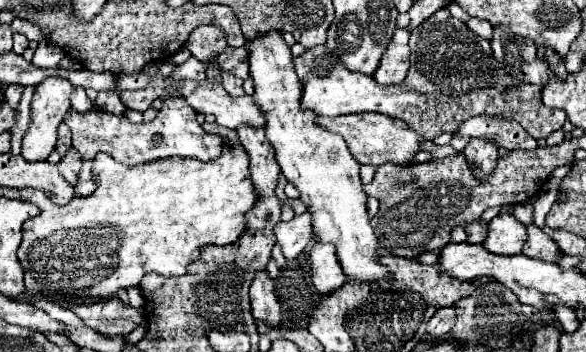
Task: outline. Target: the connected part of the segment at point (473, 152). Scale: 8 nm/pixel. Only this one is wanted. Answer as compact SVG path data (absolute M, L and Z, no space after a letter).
M470 139L470 143L464 149L464 155L468 161L476 163L480 167L476 177L484 177L492 173L498 159L498 145L488 139Z

